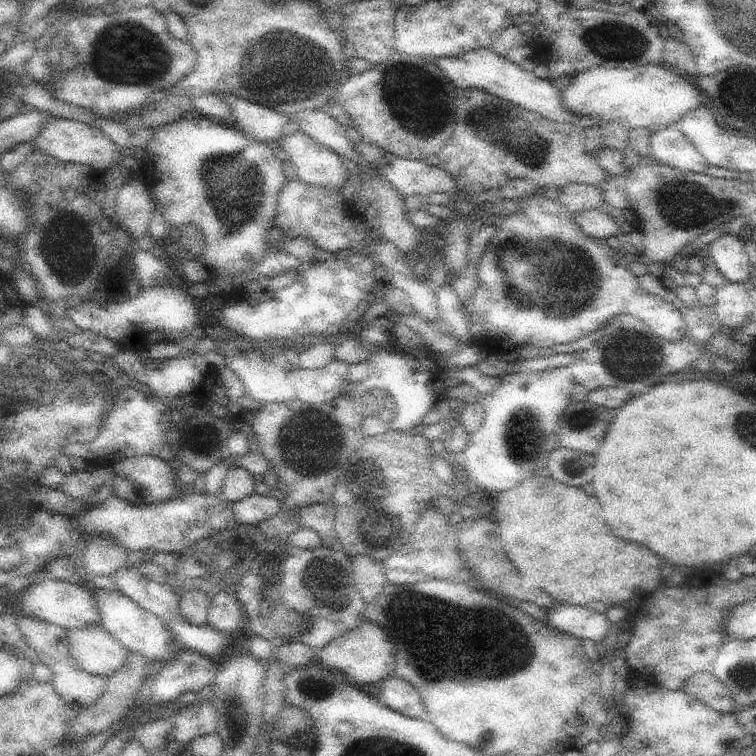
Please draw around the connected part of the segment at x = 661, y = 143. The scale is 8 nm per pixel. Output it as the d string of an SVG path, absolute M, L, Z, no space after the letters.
M678 121L667 128L654 129L651 154L660 163L682 171L706 173L709 167L702 154L682 134Z

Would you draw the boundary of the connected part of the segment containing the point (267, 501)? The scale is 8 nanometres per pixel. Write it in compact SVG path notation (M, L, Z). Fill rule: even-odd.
M254 492L241 502L234 503L234 518L240 525L257 525L281 512L282 504L282 494L270 497Z

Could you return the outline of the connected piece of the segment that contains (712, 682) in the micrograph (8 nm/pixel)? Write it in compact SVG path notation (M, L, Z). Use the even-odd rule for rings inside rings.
M703 671L690 676L684 682L684 691L720 714L732 714L734 710L738 710L728 686L719 682L713 673Z

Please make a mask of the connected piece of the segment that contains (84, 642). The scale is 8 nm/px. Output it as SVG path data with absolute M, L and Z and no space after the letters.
M102 624L68 631L68 647L74 661L94 676L114 676L128 664L130 656Z

